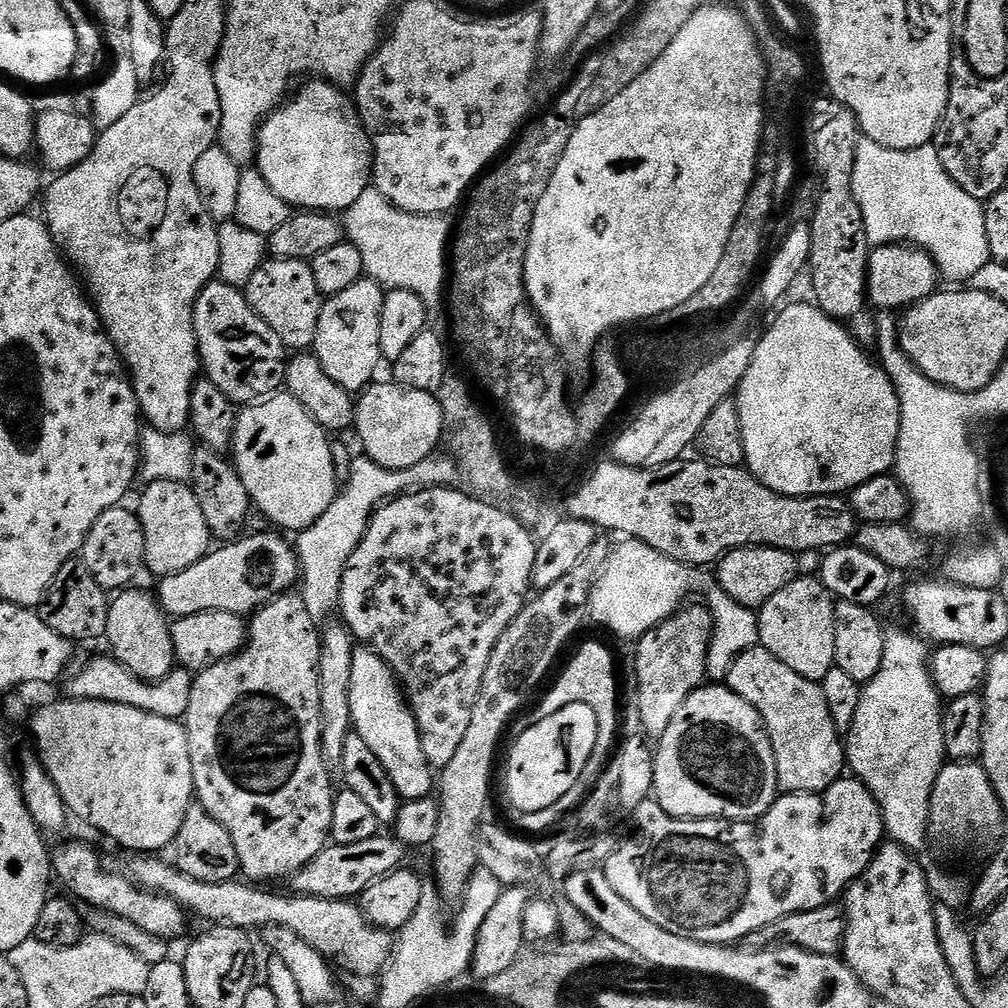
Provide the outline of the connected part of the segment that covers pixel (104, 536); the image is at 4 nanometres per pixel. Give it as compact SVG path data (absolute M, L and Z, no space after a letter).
M117 506L106 510L90 526L90 534L84 539L82 559L86 570L94 574L94 582L102 586L104 591L115 594L131 585L132 580L141 571L145 571L144 562L144 531L139 515L125 506Z

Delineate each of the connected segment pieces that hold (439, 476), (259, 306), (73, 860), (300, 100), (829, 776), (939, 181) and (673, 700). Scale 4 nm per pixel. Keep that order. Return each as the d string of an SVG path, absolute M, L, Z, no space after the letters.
M357 454L348 468L348 481L343 481L342 487L337 491L334 502L310 527L295 537L294 547L296 556L300 560L302 573L302 595L304 605L318 622L324 622L331 612L335 613L340 606L340 583L344 577L344 569L348 567L350 554L362 542L368 529L368 523L373 514L382 504L395 500L410 492L422 488L446 488L457 479L458 469L451 455L433 454L427 456L409 468L383 468L373 462L370 457Z
M265 259L263 266L254 270L254 278L250 278L246 295L258 318L262 318L262 322L266 322L266 326L282 338L285 348L308 350L315 345L322 297L314 283L309 261Z
M88 844L62 845L52 856L52 868L56 871L57 878L73 892L71 895L81 905L89 904L89 909L107 912L109 917L115 919L117 916L118 919L133 924L138 931L145 932L148 936L157 936L160 940L176 940L184 932L186 913L180 905L170 898L157 896L155 892L147 892L138 887L119 871L116 873L104 868L99 854Z
M312 78L304 84L300 89L297 87L291 93L290 99L268 115L267 120L260 126L260 135L256 138L256 159L255 167L262 174L262 178L270 186L270 190L274 190L274 194L278 194L278 198L282 198L282 202L286 202L296 210L311 210L314 212L326 212L329 214L343 213L350 206L354 206L354 202L358 202L358 198L368 189L372 178L372 143L368 137L368 131L364 128L364 123L360 120L360 112L357 110L353 97L348 96L343 87L328 83L323 78Z
M757 646L734 661L726 684L758 710L774 750L776 783L781 793L822 793L845 775L846 744L842 733L834 726L834 718L830 718L826 694L822 694L817 681L794 674L786 662L778 662L770 650Z
M861 139L856 145L852 189L862 210L869 245L907 245L930 250L933 257L939 258L939 267L944 270L956 268L959 264L961 267L965 263L962 234L966 234L971 228L986 228L984 204L970 198L970 194L966 194L966 190L962 190L962 186L958 186L958 182L954 182L950 174L946 174L935 143L921 148L890 150L886 146L878 146L878 142L873 140Z
M703 603L681 607L669 620L640 637L636 648L639 713L643 731L652 738L666 734L666 726L682 710L682 702L705 683L708 675L708 644L712 641L712 614Z

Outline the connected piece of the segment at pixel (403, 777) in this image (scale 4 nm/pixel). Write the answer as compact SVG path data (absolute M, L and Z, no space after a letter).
M363 646L353 647L354 662L350 676L350 714L352 728L374 750L378 762L390 774L390 782L404 800L426 800L434 792L434 769L422 754L422 738L416 719L392 668L377 652Z

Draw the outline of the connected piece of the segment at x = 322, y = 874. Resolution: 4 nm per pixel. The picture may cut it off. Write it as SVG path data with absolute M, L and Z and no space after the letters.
M377 834L366 842L354 842L350 846L329 843L302 870L291 876L291 891L297 896L322 898L323 900L355 901L374 882L388 876L405 863L406 849L395 835Z

